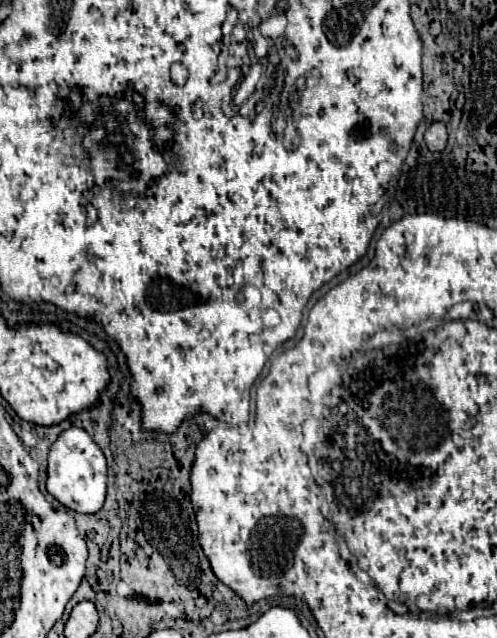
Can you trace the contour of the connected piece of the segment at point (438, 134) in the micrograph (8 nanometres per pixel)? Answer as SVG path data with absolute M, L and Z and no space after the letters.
M435 121L427 127L425 131L425 143L429 147L429 151L443 151L447 145L447 129L443 123Z

